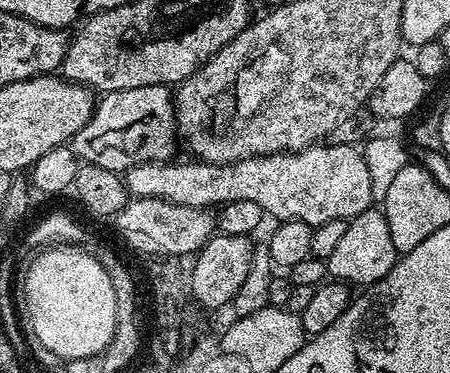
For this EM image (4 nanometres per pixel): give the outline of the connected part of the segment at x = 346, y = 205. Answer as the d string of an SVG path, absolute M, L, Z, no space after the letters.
M317 144L307 146L305 150L290 150L282 154L267 154L261 158L247 158L246 160L238 160L237 162L227 162L221 166L216 166L212 162L202 162L199 160L188 160L192 162L176 162L177 160L169 160L165 162L140 163L136 167L127 170L126 185L129 195L132 198L161 198L167 202L173 202L179 206L198 206L201 208L212 208L212 205L233 202L234 200L254 200L254 204L258 204L263 208L265 215L276 217L276 220L287 220L289 218L297 218L306 224L310 224L313 228L326 224L326 220L347 220L358 216L362 212L366 212L374 202L372 196L372 184L370 180L370 168L366 164L363 153L355 145L331 146L327 144Z

